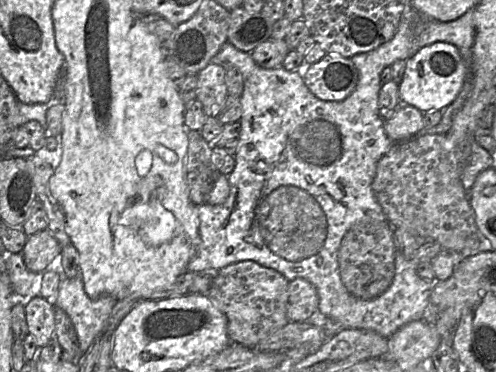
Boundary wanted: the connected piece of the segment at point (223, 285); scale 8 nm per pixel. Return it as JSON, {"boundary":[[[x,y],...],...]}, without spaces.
{"boundary":[[[250,260],[230,264],[214,274],[207,295],[227,317],[231,342],[255,347],[262,339],[290,322],[286,312],[289,282],[278,271]]]}

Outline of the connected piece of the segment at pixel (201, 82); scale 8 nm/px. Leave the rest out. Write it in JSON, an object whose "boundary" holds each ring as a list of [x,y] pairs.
{"boundary":[[[214,63],[208,64],[198,73],[197,99],[202,103],[203,111],[207,117],[217,117],[223,109],[228,97],[226,86],[226,69]]]}

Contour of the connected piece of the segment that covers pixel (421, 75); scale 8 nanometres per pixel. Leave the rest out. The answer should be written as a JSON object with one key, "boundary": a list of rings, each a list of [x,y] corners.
{"boundary":[[[437,41],[418,50],[406,60],[406,69],[398,92],[402,104],[418,108],[422,112],[442,110],[450,105],[460,93],[467,75],[467,67],[458,49],[449,43]]]}

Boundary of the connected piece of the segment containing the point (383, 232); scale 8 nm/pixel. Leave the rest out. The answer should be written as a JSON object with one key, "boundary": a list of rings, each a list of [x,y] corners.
{"boundary":[[[359,221],[343,237],[339,252],[339,271],[346,289],[355,297],[370,300],[383,294],[395,275],[396,242],[394,228],[386,221]]]}

